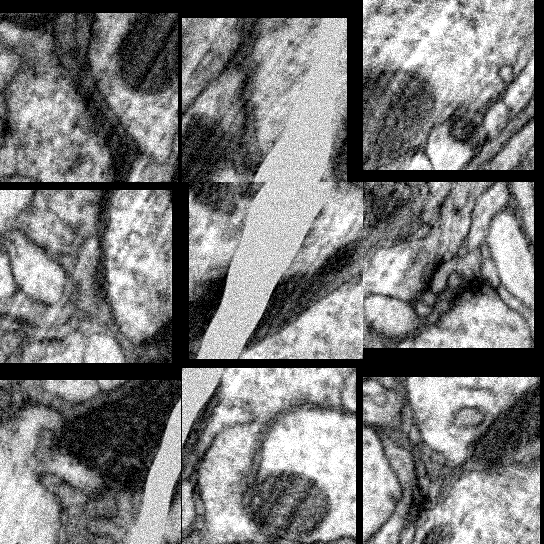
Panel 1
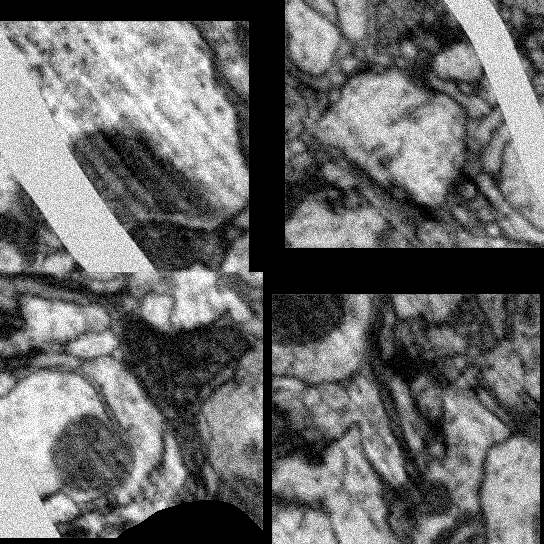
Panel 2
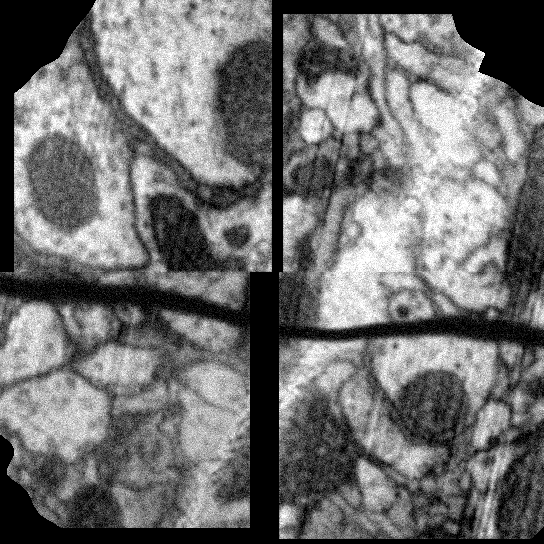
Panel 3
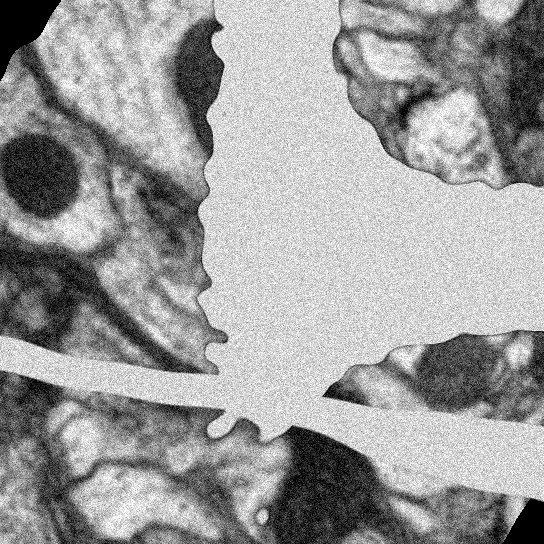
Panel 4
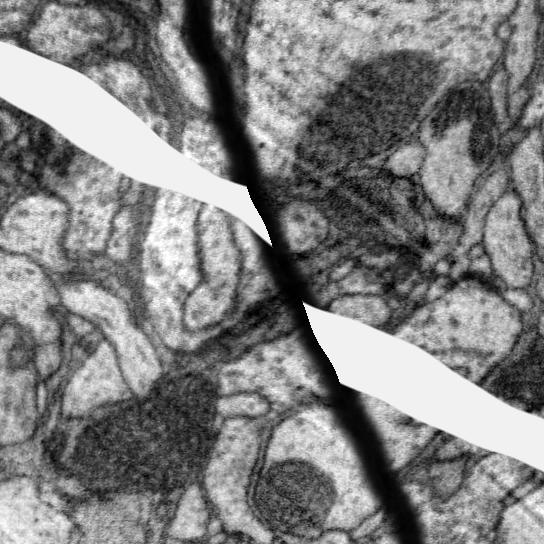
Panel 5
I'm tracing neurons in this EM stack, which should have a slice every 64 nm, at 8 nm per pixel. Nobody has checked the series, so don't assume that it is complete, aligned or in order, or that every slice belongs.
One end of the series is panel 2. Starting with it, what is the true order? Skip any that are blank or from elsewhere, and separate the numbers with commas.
2, 4, 5, 3, 1

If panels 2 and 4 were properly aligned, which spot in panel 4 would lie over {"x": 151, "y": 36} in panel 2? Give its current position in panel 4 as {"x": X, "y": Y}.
{"x": 78, "y": 67}

